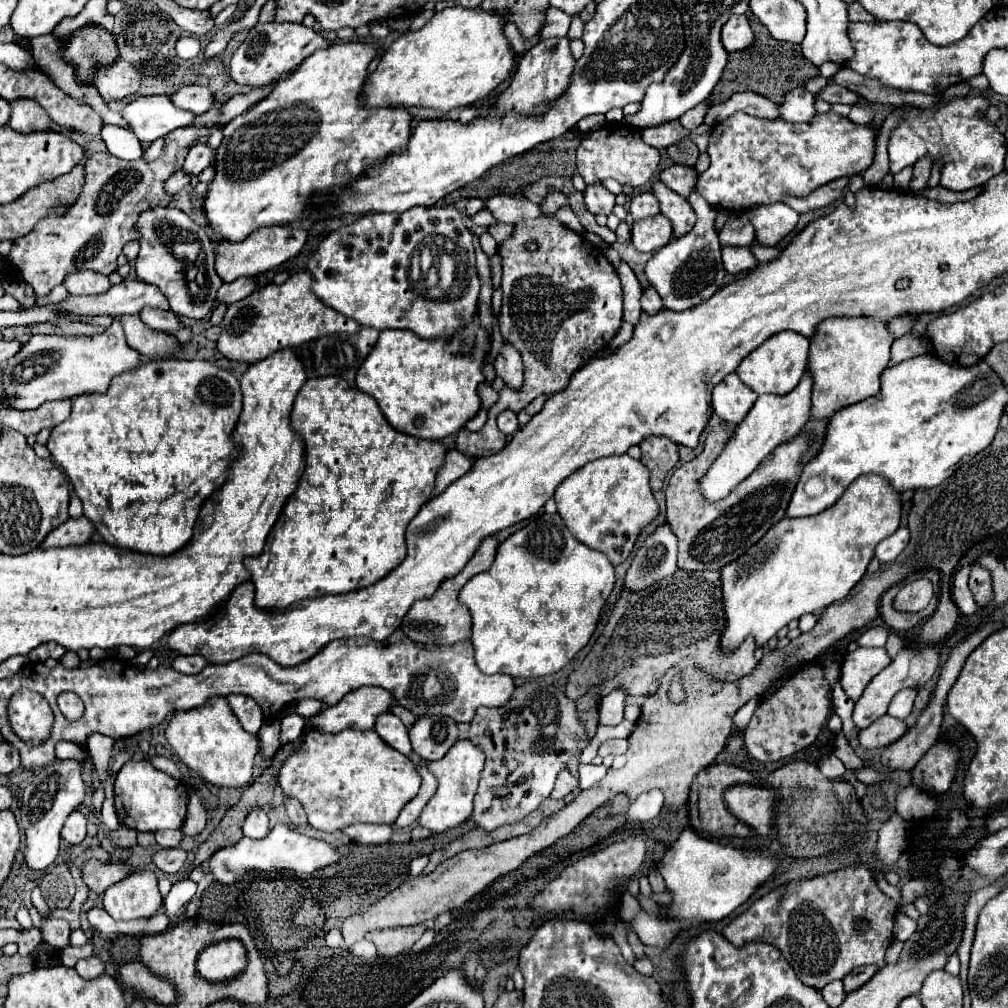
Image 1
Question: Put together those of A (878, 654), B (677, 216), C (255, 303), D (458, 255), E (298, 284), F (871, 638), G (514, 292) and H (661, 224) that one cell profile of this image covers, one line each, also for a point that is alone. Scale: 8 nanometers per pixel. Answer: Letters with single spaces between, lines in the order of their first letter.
A
B
C E
D
F
G
H

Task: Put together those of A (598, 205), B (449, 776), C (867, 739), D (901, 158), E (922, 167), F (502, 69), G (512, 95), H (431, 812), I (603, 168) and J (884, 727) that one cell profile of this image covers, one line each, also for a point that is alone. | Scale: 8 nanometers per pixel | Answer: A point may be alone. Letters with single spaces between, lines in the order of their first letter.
A
B H
C J
D
E
F
G
I

